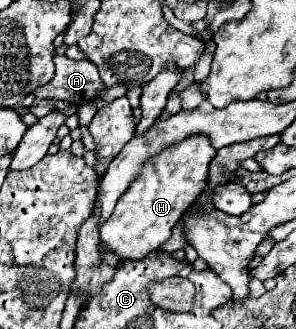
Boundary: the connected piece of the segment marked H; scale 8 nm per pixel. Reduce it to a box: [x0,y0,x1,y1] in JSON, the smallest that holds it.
[100,135,216,259]

